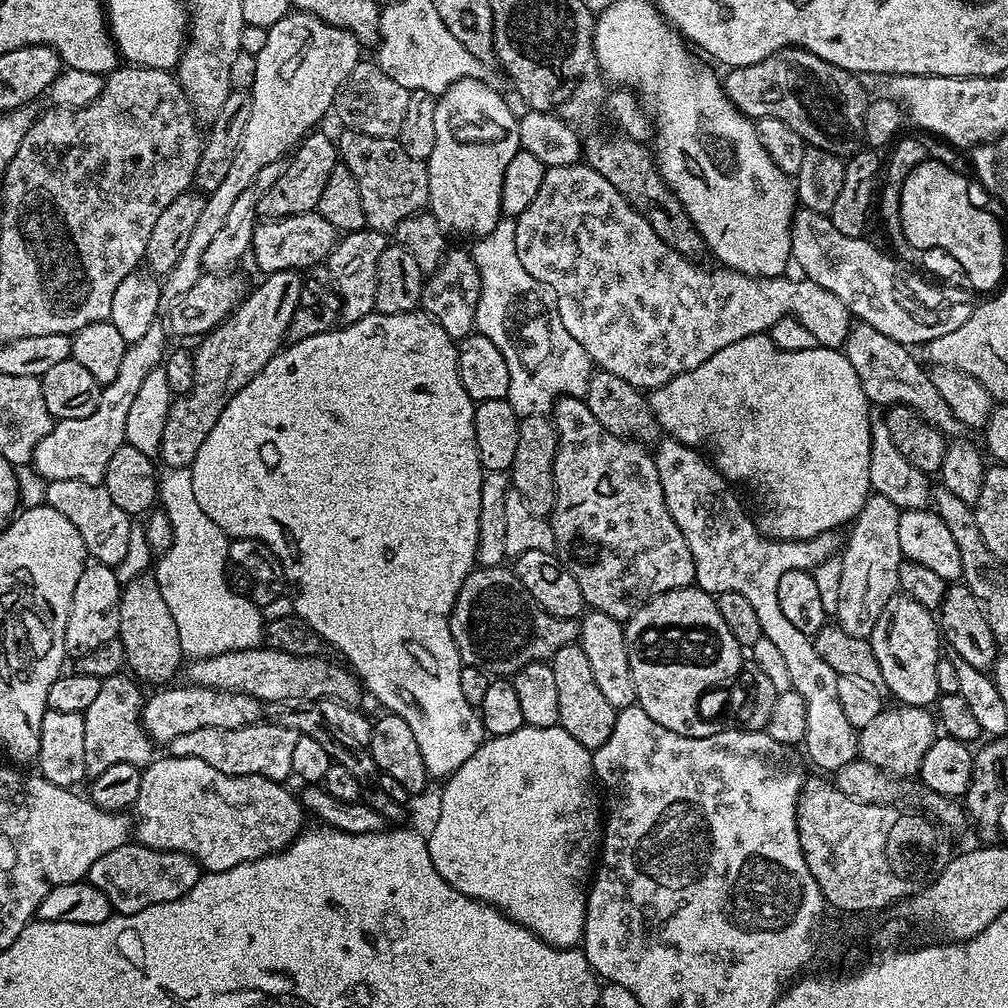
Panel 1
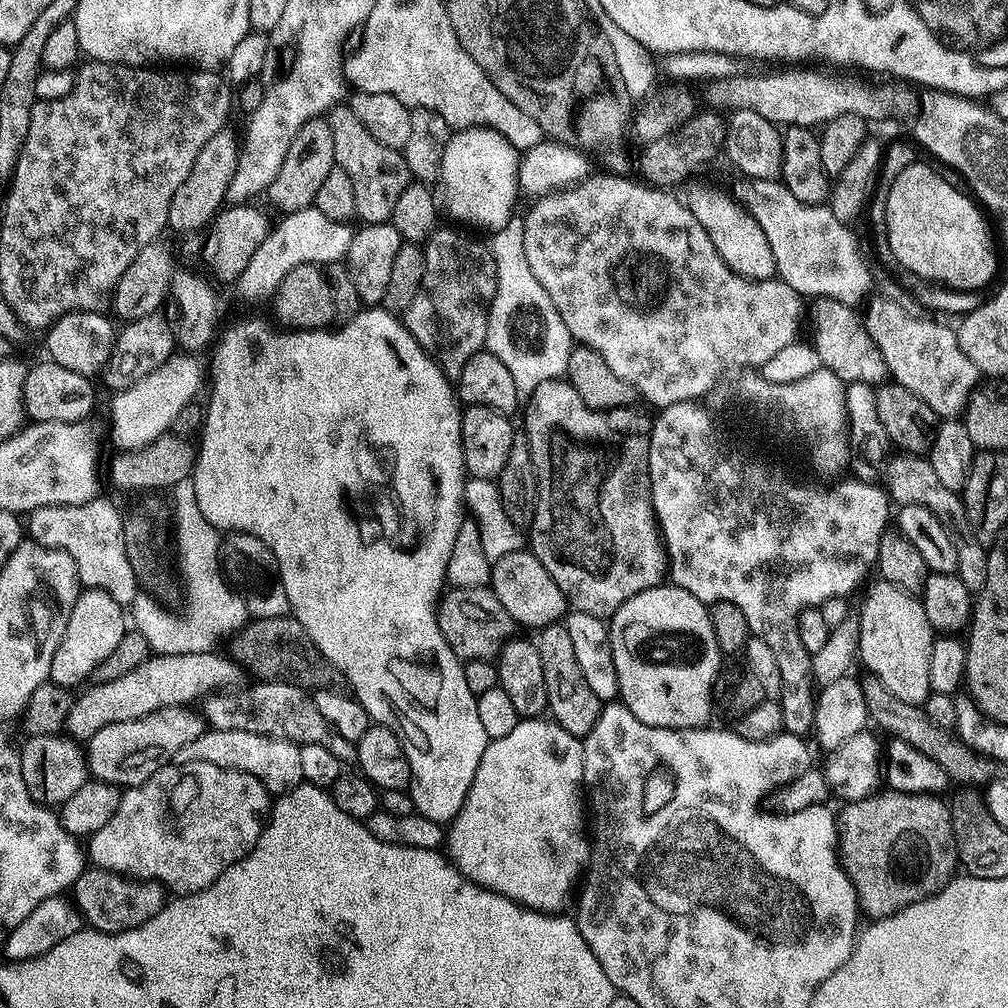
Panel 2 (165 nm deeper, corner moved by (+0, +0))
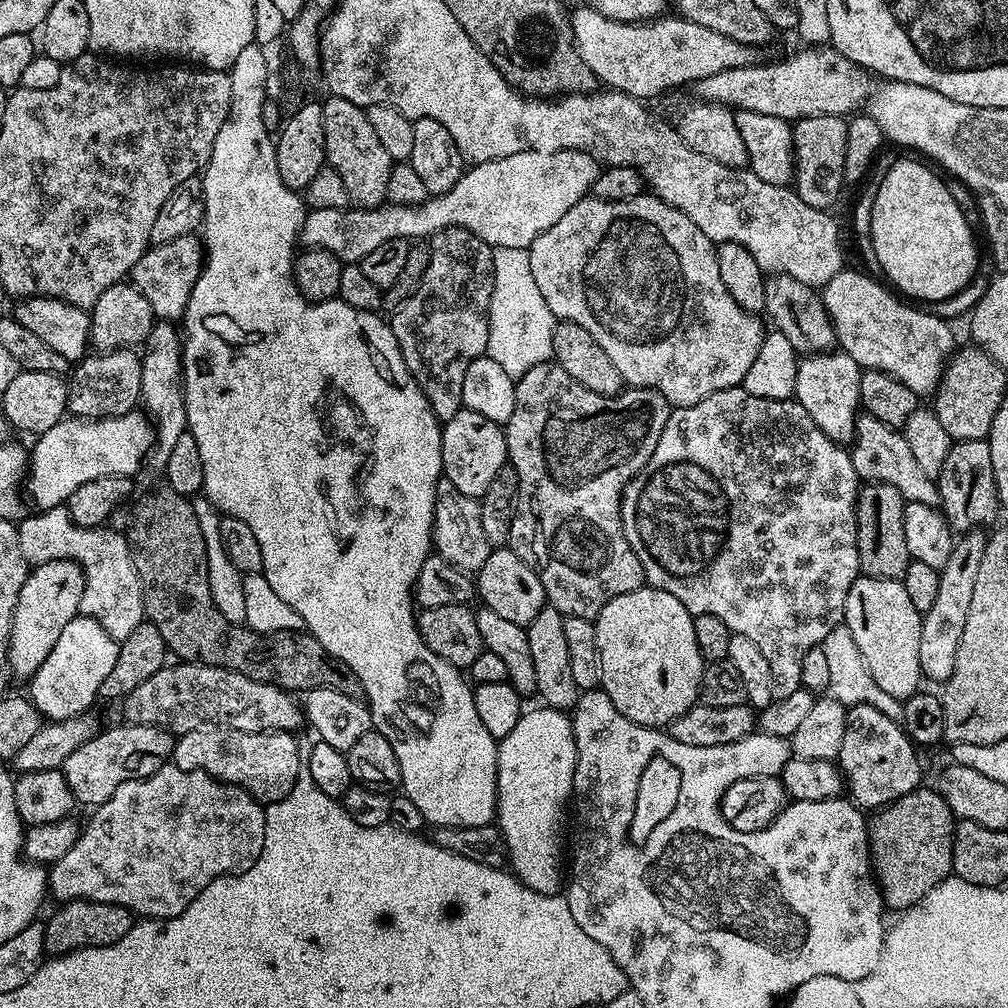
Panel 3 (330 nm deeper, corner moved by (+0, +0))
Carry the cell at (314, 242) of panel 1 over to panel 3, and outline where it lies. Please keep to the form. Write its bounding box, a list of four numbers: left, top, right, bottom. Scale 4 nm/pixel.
[130,235,204,322]

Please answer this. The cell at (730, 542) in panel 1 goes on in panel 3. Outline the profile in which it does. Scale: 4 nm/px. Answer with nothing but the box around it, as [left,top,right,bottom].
[620,386,862,700]

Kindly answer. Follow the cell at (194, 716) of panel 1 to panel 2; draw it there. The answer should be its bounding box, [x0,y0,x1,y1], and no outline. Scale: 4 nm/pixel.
[86,707,206,789]

